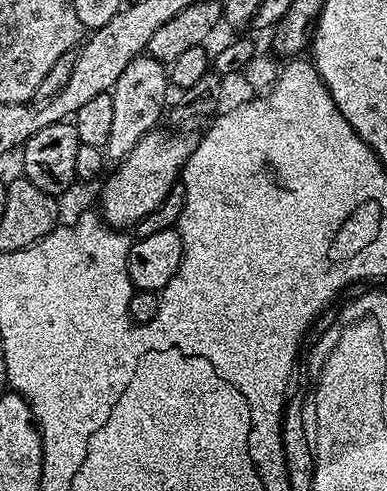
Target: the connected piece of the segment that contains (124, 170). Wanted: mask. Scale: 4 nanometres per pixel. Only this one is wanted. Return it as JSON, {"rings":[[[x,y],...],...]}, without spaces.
{"rings":[[[157,129],[146,133],[134,149],[125,159],[119,160],[112,171],[112,176],[104,183],[104,188],[100,191],[99,214],[104,216],[104,222],[109,227],[117,229],[135,228],[146,213],[158,209],[170,193],[170,189],[181,178],[184,162],[190,157],[190,153],[196,148],[198,139],[194,134],[179,135],[176,131],[163,131]]]}

